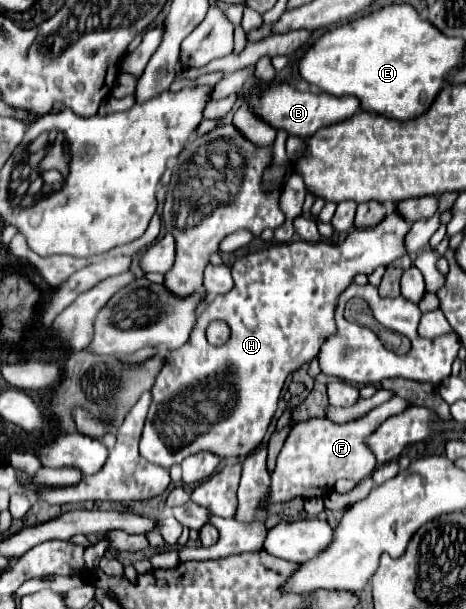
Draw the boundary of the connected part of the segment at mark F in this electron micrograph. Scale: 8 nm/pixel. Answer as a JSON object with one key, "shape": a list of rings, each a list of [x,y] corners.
{"shape":[[[393,396],[389,402],[373,408],[363,418],[357,418],[345,424],[335,424],[327,418],[309,418],[309,420],[293,424],[285,440],[285,446],[279,452],[277,468],[271,474],[271,496],[267,504],[287,502],[293,496],[301,496],[305,500],[323,496],[327,490],[333,488],[333,484],[339,478],[361,482],[363,478],[371,476],[377,462],[373,460],[373,454],[369,452],[369,448],[365,448],[363,438],[369,436],[369,432],[373,432],[385,418],[397,412],[403,412],[407,406],[409,406],[407,400]]]}

